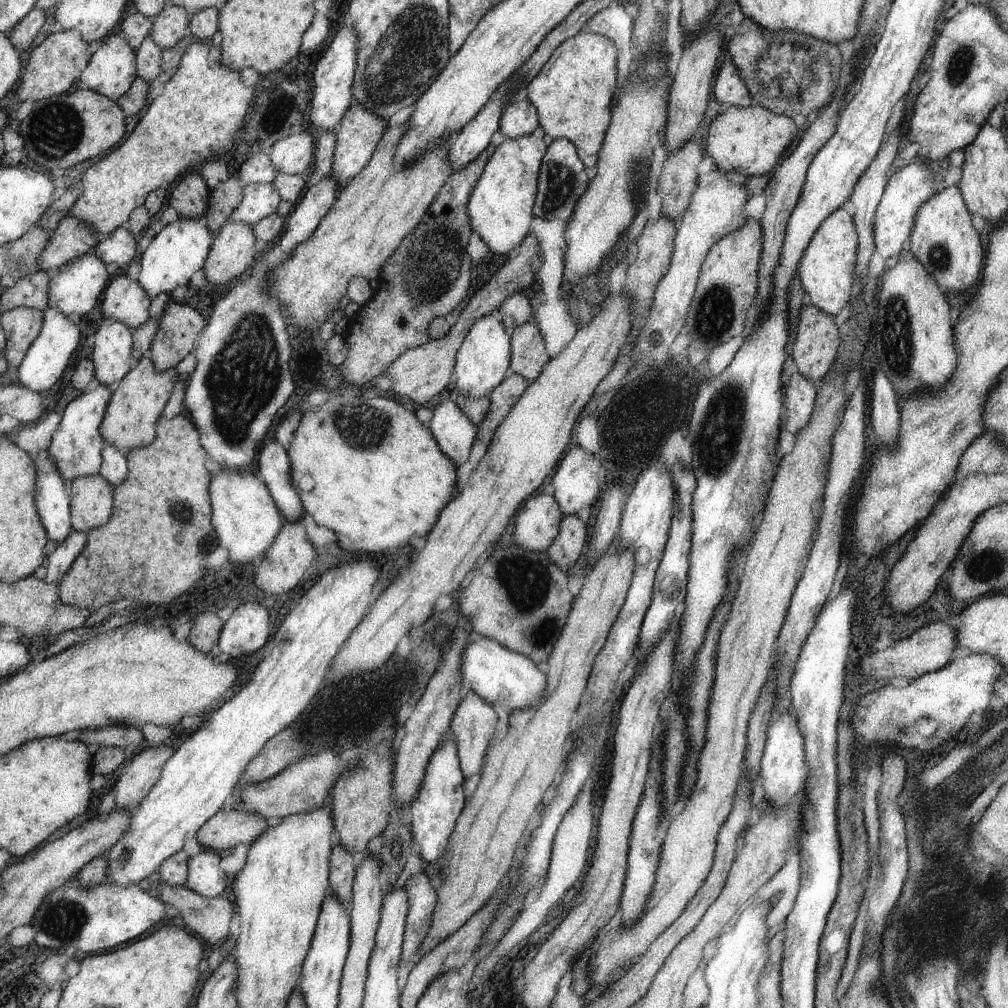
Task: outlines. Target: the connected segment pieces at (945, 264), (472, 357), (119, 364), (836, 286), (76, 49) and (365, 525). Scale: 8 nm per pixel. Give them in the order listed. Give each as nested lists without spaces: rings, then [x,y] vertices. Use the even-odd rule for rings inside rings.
[[[957,185],[938,191],[919,208],[915,217],[914,231],[910,237],[910,251],[930,272],[940,289],[962,293],[970,290],[980,278],[984,250],[980,236],[972,225],[972,214],[968,211],[963,195]]]
[[[495,315],[483,317],[472,326],[458,353],[458,361],[455,364],[455,392],[462,392],[462,394],[468,394],[475,398],[490,396],[507,379],[508,368],[511,368],[510,336],[506,334],[504,326]]]
[[[120,321],[102,324],[90,339],[87,350],[94,364],[96,382],[117,386],[132,369],[132,332]]]
[[[842,207],[828,216],[808,244],[797,272],[798,282],[804,294],[808,294],[812,305],[831,316],[841,312],[854,298],[856,244],[859,244],[859,238],[856,238],[857,230],[854,230],[855,224],[852,224],[852,220],[850,214]]]
[[[72,29],[56,32],[32,50],[26,62],[24,77],[20,80],[20,87],[16,88],[16,94],[22,102],[30,98],[38,102],[50,96],[68,93],[72,84],[83,75],[84,68],[87,68],[89,63],[91,61],[88,42],[83,40],[78,31]]]
[[[332,396],[316,410],[304,412],[288,450],[276,440],[266,440],[256,462],[259,476],[266,481],[275,504],[284,512],[287,521],[300,520],[302,510],[305,510],[318,526],[332,530],[338,536],[342,548],[375,557],[385,552],[401,553],[402,546],[409,547],[414,535],[424,540],[454,490],[457,473],[454,460],[442,452],[435,436],[418,422],[414,411],[406,410],[398,400],[384,396],[356,396],[350,400]],[[304,476],[314,480],[312,491],[299,488]]]

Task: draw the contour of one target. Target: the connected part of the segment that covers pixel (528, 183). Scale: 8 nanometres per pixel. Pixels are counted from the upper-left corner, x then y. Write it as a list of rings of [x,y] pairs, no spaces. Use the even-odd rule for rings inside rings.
[[[532,135],[506,138],[488,160],[483,177],[478,181],[467,203],[470,224],[494,254],[512,255],[532,232],[532,206],[535,206],[536,180],[542,158],[546,155],[544,139],[532,140]]]

